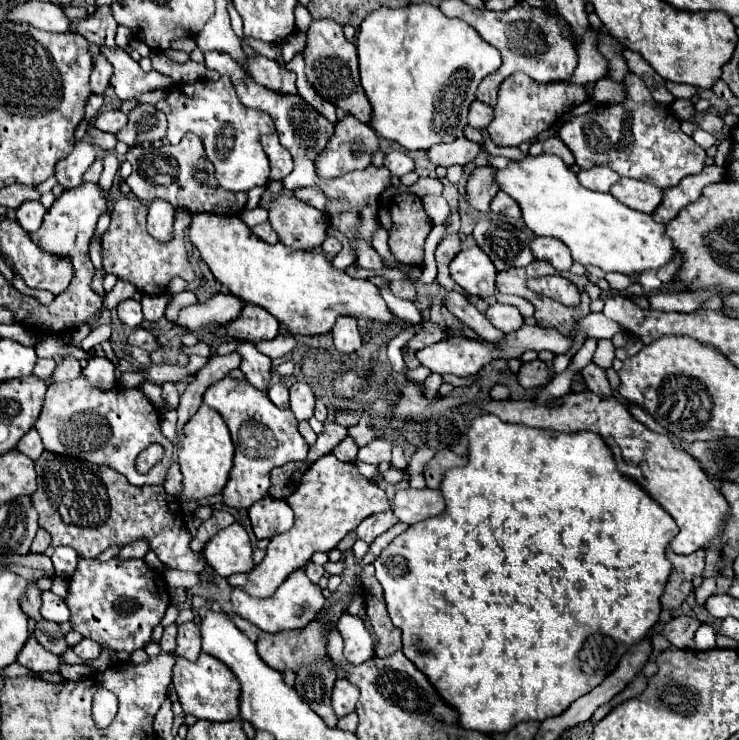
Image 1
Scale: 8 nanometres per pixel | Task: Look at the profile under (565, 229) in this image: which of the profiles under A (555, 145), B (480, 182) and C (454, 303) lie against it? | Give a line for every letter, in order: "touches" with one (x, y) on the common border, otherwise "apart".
A: touches (553, 154)
B: touches (494, 180)
C: apart

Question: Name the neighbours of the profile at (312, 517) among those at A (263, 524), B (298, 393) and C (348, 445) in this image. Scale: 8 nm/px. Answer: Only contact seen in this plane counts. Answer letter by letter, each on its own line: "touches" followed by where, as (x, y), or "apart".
A: touches (291, 525)
B: apart
C: touches (339, 459)

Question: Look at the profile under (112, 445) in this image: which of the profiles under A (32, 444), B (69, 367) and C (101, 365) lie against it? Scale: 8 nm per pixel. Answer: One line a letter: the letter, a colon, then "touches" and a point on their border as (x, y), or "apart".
A: touches (40, 437)
B: touches (64, 380)
C: touches (95, 387)

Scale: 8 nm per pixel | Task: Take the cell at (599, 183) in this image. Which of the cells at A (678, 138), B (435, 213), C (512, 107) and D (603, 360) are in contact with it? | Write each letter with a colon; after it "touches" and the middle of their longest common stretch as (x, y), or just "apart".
A: touches (604, 166)
B: apart
C: apart
D: apart

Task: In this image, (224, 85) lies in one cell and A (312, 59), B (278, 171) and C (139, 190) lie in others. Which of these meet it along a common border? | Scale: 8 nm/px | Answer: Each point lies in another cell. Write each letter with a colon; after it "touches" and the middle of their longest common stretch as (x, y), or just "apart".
A: apart
B: touches (266, 154)
C: touches (208, 160)

